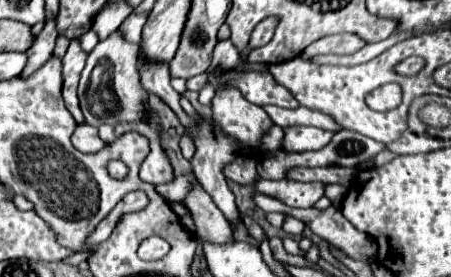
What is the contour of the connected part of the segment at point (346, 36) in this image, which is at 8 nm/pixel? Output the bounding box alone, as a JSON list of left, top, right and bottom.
[300,33,365,60]

